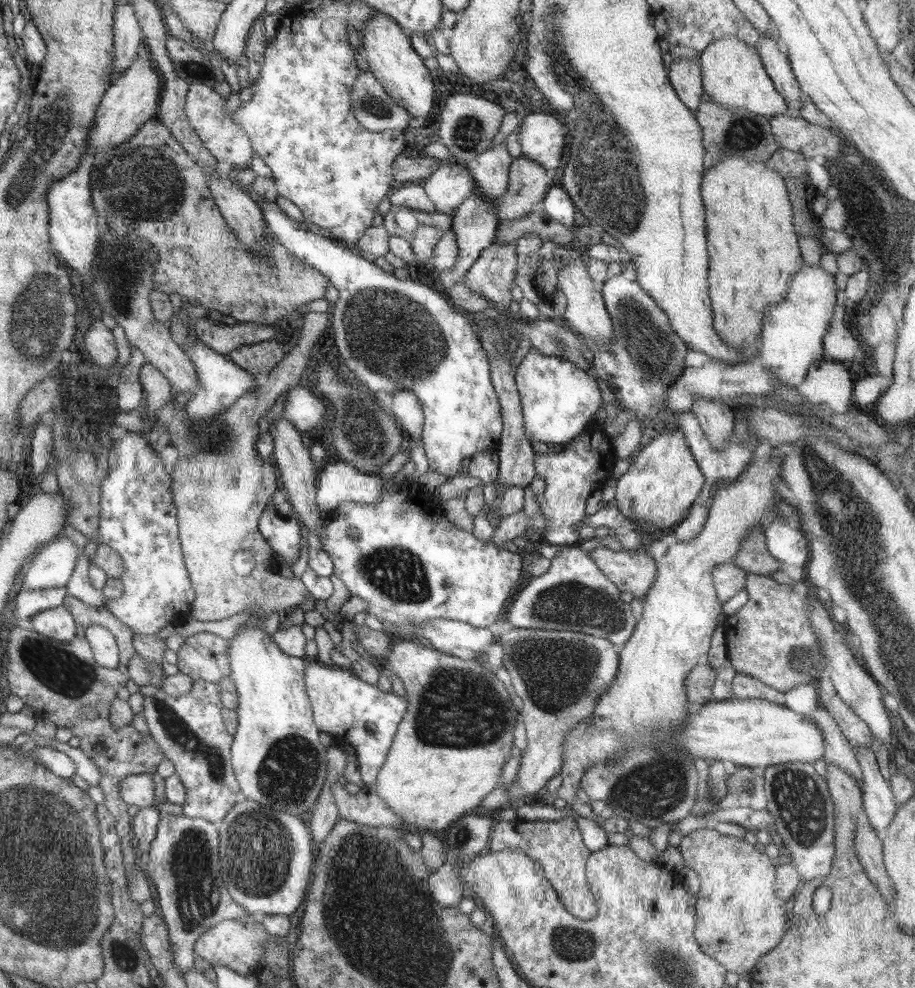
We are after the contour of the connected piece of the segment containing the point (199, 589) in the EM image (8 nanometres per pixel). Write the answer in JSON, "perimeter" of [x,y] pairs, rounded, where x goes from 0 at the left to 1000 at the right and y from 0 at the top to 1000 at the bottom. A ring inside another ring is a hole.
{"perimeter":[[[340,315],[330,322],[328,330],[319,345],[314,349],[310,362],[304,370],[294,377],[287,388],[274,397],[266,399],[260,405],[233,423],[224,427],[208,427],[203,412],[191,421],[188,407],[169,415],[165,424],[169,429],[176,429],[184,435],[187,449],[196,455],[195,467],[188,478],[188,498],[192,507],[193,524],[197,530],[198,554],[201,555],[202,569],[210,585],[215,605],[210,609],[208,626],[220,630],[242,629],[255,624],[262,619],[272,617],[277,624],[293,626],[298,620],[313,622],[321,615],[328,614],[338,597],[326,584],[318,586],[319,591],[313,591],[313,584],[297,579],[297,554],[284,538],[284,525],[293,514],[298,502],[304,498],[302,482],[297,470],[289,470],[282,456],[283,436],[282,425],[289,422],[299,411],[308,397],[316,396],[327,390],[334,368],[341,362],[343,349],[354,337],[358,328],[358,317]]]}

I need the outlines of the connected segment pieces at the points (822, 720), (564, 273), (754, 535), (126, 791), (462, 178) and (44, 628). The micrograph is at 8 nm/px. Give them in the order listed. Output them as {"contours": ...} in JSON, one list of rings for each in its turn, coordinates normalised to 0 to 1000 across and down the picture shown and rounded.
{"contours":[[[[894,717],[887,721],[884,728],[895,735],[895,739],[901,744],[902,756],[902,771],[907,774],[920,778],[922,782],[927,782],[931,787],[939,791],[939,796],[943,796],[943,785],[934,758],[929,753],[929,750],[922,745],[916,733],[914,733],[910,723],[901,717]]],[[[611,248],[604,259],[615,265],[615,270],[610,274],[610,291],[620,302],[620,311],[615,322],[627,329],[630,338],[646,342],[647,345],[656,348],[666,347],[670,341],[670,326],[662,314],[654,288],[643,277],[642,265],[636,261],[636,257],[627,255],[621,248]]],[[[825,533],[811,548],[800,570],[816,580],[842,584],[850,578],[852,568],[839,559],[835,533]]],[[[148,783],[130,791],[130,807],[138,813],[160,818],[170,812],[168,804],[167,783]]],[[[484,162],[463,186],[463,192],[475,206],[478,215],[494,217],[501,209],[520,193],[519,182],[507,168]]],[[[70,613],[42,620],[34,628],[36,638],[62,649],[79,648],[84,642],[84,630]]]]}

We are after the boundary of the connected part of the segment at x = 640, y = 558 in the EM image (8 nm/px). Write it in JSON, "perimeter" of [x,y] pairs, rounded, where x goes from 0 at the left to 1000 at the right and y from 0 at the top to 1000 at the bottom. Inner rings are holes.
{"perimeter":[[[706,553],[693,557],[672,559],[664,555],[645,558],[651,573],[680,598],[691,599],[693,604],[705,604],[714,592],[718,573],[708,562]]]}

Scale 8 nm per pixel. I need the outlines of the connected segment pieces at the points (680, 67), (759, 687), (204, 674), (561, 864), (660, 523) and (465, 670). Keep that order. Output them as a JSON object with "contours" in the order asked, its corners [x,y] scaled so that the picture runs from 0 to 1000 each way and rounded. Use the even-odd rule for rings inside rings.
{"contours":[[[[743,60],[730,69],[730,79],[741,99],[757,113],[767,103],[769,95],[764,60]]],[[[804,680],[800,689],[800,698],[804,707],[833,707],[851,714],[858,713],[858,701],[835,692],[819,682]]],[[[220,640],[201,646],[193,659],[196,680],[208,683],[212,690],[225,688],[239,691],[251,682],[250,654],[252,648],[233,641]]],[[[619,827],[609,831],[574,831],[569,829],[557,832],[546,831],[541,834],[536,843],[532,862],[544,862],[553,858],[567,858],[593,878],[596,888],[602,893],[610,909],[623,925],[634,931],[650,928],[654,918],[639,882],[646,862],[636,851],[630,830]]],[[[726,433],[715,437],[710,448],[692,461],[685,478],[674,485],[672,507],[675,517],[691,528],[703,530],[703,536],[731,534],[739,533],[750,524],[750,519],[761,510],[764,501],[772,496],[772,486],[761,470],[761,465],[754,457],[745,436],[740,433]]],[[[432,645],[431,651],[422,662],[422,666],[424,667],[424,672],[426,672],[426,676],[423,680],[436,684],[439,687],[439,690],[442,690],[443,702],[446,706],[446,719],[442,725],[442,729],[437,731],[435,743],[430,750],[428,757],[425,759],[424,770],[421,774],[417,774],[416,781],[413,782],[412,785],[412,790],[404,797],[404,801],[411,801],[411,804],[415,806],[422,816],[428,820],[432,825],[440,828],[440,832],[444,834],[445,839],[454,842],[485,840],[496,831],[499,831],[505,825],[522,821],[530,806],[536,804],[540,798],[546,796],[546,784],[551,781],[554,770],[560,768],[558,759],[562,751],[562,737],[564,732],[568,729],[568,723],[562,716],[562,706],[557,705],[557,701],[555,701],[551,691],[549,691],[540,681],[537,681],[533,677],[527,675],[525,665],[506,668],[496,665],[495,663],[485,662],[481,659],[463,655],[457,648],[447,645]]]]}

